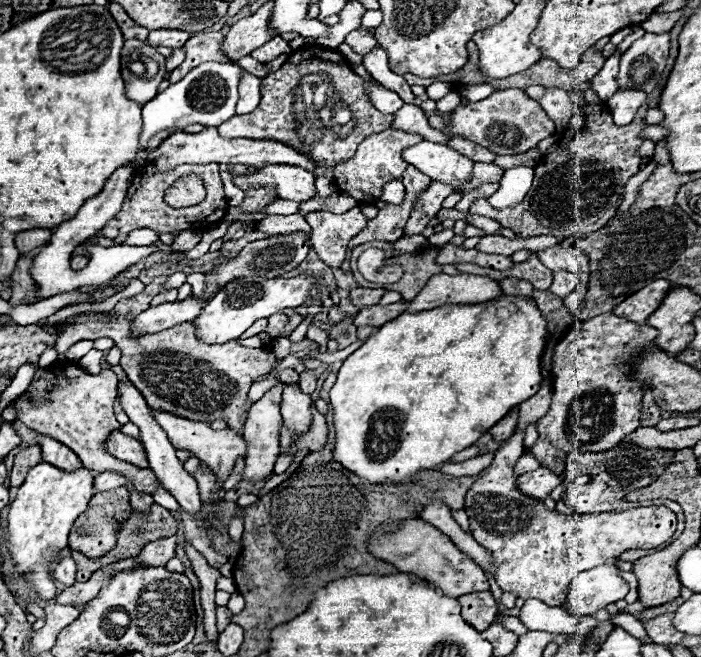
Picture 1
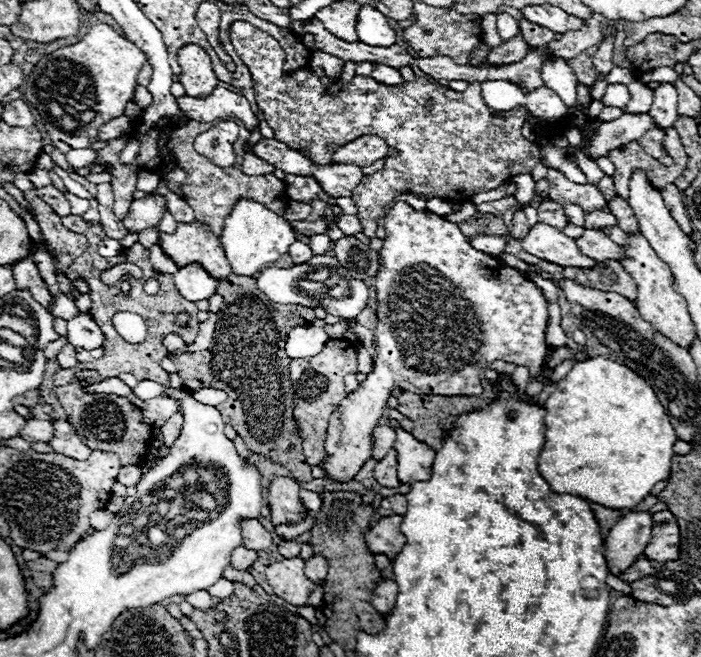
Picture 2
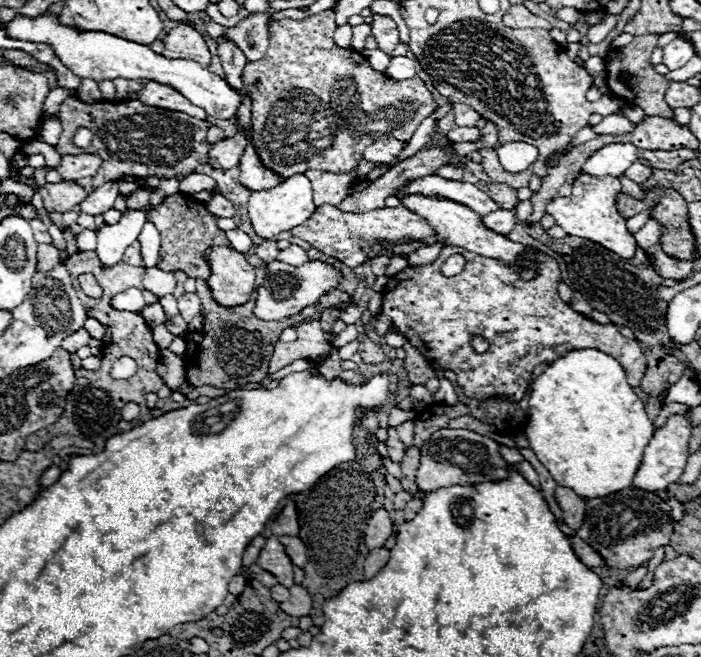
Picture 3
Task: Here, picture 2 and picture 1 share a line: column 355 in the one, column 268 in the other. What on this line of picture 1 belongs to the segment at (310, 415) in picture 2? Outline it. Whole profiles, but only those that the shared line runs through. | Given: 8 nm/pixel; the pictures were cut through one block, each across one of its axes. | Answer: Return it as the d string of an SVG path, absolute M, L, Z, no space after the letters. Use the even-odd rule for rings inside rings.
M106 312L78 314L72 322L64 324L60 338L56 338L58 360L64 360L64 352L78 340L108 336L122 348L122 368L130 382L142 392L150 408L208 424L224 420L234 432L244 430L244 420L248 408L252 406L248 402L248 388L256 376L264 376L274 370L276 356L272 350L240 346L236 340L224 344L204 344L196 336L196 326L192 322L138 338L132 338L130 330L132 320L124 316L110 316Z

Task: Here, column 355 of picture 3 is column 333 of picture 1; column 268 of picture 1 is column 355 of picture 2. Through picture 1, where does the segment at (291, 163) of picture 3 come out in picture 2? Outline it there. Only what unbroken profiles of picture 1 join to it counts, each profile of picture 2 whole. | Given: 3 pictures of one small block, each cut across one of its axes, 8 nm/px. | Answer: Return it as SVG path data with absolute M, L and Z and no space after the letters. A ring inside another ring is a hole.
M236 20L230 26L230 42L236 50L236 54L244 60L248 66L252 80L254 80L254 92L256 92L256 104L260 112L264 114L266 122L274 130L274 138L282 144L288 144L294 150L308 150L310 156L318 164L332 162L332 156L338 146L344 146L358 136L376 134L382 136L388 144L390 151L384 159L384 168L372 175L364 175L360 184L352 192L352 200L358 206L358 220L362 222L362 232L368 238L376 236L378 220L386 214L386 206L400 196L402 192L408 194L420 194L426 200L432 196L442 198L446 202L458 202L464 204L466 198L496 188L500 182L516 176L526 174L528 168L534 168L540 158L540 150L536 144L528 142L520 134L520 126L524 124L524 116L528 116L526 108L514 108L510 110L502 120L496 120L490 116L490 108L482 102L480 96L480 84L472 82L468 90L454 92L446 90L440 84L434 84L422 76L416 76L412 82L402 82L400 86L386 86L370 76L354 76L348 84L344 84L336 94L328 94L328 90L322 86L320 78L310 70L310 66L298 68L292 74L284 74L284 50L280 44L266 32L258 30L256 26Z

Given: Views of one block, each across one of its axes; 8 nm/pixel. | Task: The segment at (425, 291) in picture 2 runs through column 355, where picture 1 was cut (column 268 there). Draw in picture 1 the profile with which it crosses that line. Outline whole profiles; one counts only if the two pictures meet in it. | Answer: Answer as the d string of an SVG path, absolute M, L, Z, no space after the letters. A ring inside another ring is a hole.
M284 384L274 386L268 390L258 402L248 412L248 420L244 424L244 440L246 440L246 456L244 456L244 472L242 472L242 482L262 482L274 472L274 462L278 458L278 446L280 446L280 426L282 426L282 416L280 416L280 402L282 402L282 390Z

